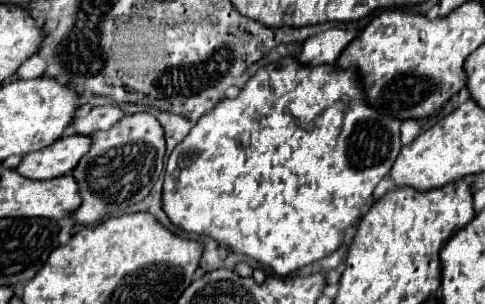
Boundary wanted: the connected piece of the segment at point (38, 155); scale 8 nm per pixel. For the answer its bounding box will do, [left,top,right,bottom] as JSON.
[16,133,90,179]

